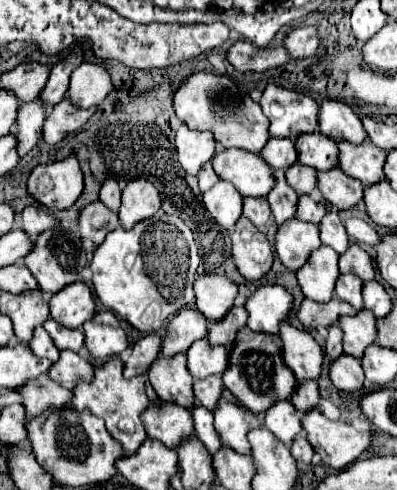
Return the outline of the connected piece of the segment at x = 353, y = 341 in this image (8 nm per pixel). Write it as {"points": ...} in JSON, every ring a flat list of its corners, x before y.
{"points":[[366,309,354,317,340,317,340,327,344,331,344,351,356,359,362,359,366,347,376,343,376,317]]}

